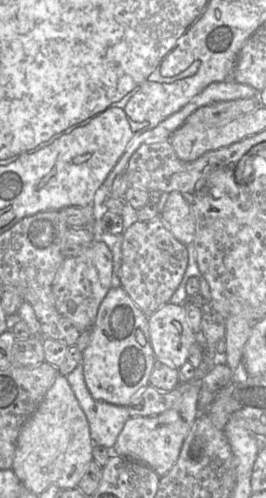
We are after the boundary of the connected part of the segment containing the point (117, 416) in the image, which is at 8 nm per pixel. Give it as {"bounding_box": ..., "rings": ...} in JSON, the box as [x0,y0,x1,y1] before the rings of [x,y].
{"bounding_box":[66,363,130,448],"rings":[[[79,363],[66,378],[86,415],[93,444],[112,448],[125,422],[130,418],[128,406],[95,400],[85,383],[82,363]]]}

